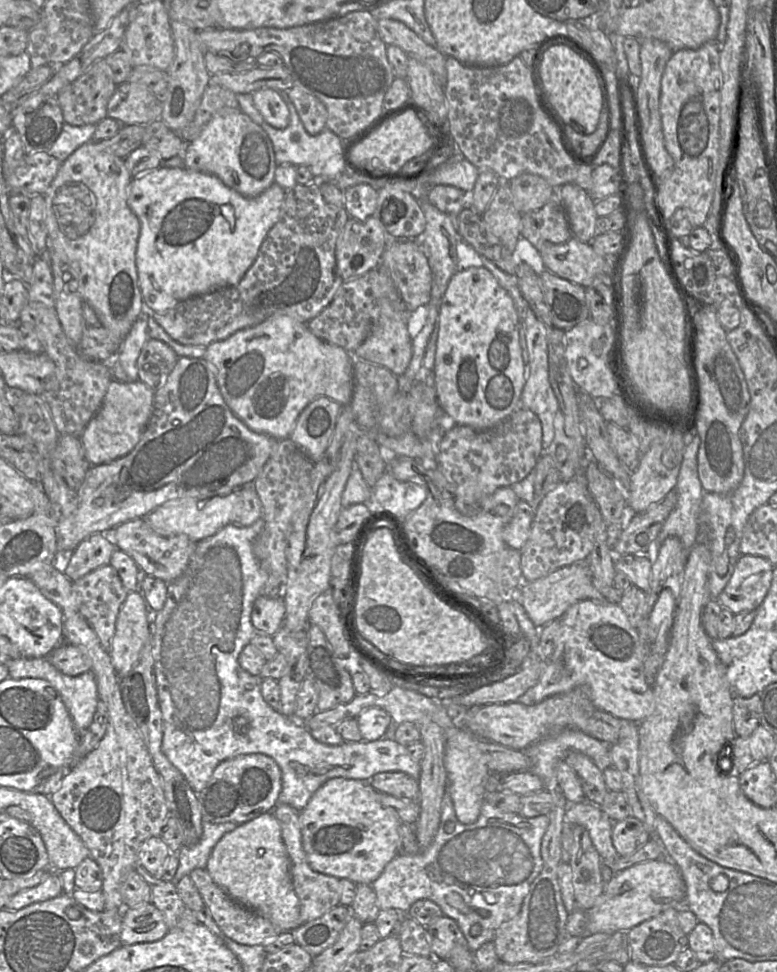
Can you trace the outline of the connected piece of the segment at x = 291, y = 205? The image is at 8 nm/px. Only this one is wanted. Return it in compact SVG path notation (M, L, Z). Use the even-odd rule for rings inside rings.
M317 180L309 185L297 184L284 191L280 218L268 232L254 263L238 284L193 296L169 310L151 314L154 321L174 341L183 345L207 347L273 316L288 316L302 323L308 323L331 303L344 282L336 267L336 241L350 216L344 208L331 206L325 202Z

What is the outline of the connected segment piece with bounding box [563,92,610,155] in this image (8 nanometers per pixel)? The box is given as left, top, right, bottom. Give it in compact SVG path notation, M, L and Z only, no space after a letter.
M608 92L603 96L603 104L596 130L589 134L581 134L568 125L563 125L565 133L573 148L581 155L596 155L602 148L609 132L609 105Z

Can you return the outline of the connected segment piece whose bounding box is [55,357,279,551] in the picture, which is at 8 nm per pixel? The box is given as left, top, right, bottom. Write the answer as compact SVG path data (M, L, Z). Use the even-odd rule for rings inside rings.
M179 357L173 370L169 373L163 383L158 388L154 389L154 391L153 411L136 446L125 456L108 463L93 466L87 472L84 482L79 490L78 504L75 511L67 517L60 518L56 525L55 535L57 551L74 551L74 549L90 535L95 533L106 533L129 520L145 518L155 508L170 500L180 498L207 499L215 496L225 496L236 490L240 490L244 485L252 484L279 443L279 440L269 435L251 430L231 411L224 401L217 385L213 366L204 358Z

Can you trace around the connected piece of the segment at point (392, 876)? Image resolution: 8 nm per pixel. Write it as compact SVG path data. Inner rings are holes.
M490 774L490 776L488 777L488 780L485 786L484 801L482 803L480 815L478 819L474 823L471 823L471 824L463 824L460 821L458 821L456 814L455 814L454 807L453 807L452 799L449 793L446 792L443 802L442 802L439 826L431 844L426 849L421 850L420 852L415 853L415 854L398 853L391 860L391 862L388 863L388 865L385 867L384 871L379 876L379 878L376 879L372 884L370 884L372 885L372 888L374 889L376 893L377 905L381 910L393 908L399 911L408 911L408 909L418 900L424 900L424 899L431 900L440 906L443 916L446 916L448 918L455 920L455 922L457 923L458 927L460 928L461 932L463 933L463 935L465 936L467 940L466 947L472 952L477 950L484 943L493 942L496 929L503 922L514 918L519 913L521 904L523 902L524 897L529 891L530 885L537 878L537 876L540 874L540 872L543 869L543 860L541 857L541 842L549 826L550 820L549 820L548 814L528 818L528 817L523 817L519 813L510 813L510 812L502 811L497 806L495 806L493 793L499 790L500 775L502 774ZM451 893L459 894L462 897L463 902L467 907L469 906L466 904L466 901L470 901L470 908L473 910L470 913L464 914L458 909L451 907L446 902L447 895Z

